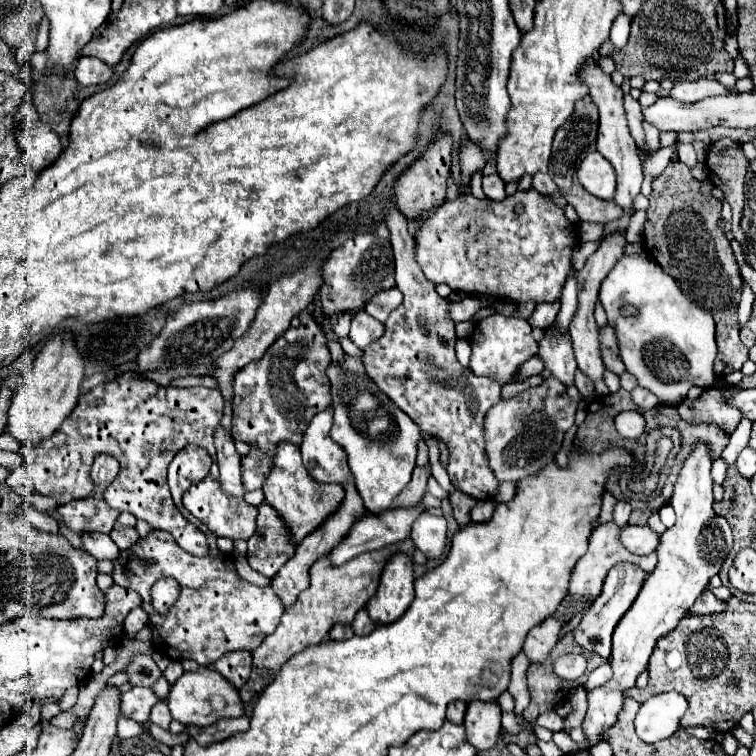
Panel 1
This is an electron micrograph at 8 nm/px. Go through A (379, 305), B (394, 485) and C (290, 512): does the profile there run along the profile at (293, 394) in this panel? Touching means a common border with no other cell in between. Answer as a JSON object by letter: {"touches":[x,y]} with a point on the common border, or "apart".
{"A":"apart","B":{"touches":[330,383]},"C":{"touches":[284,441]}}

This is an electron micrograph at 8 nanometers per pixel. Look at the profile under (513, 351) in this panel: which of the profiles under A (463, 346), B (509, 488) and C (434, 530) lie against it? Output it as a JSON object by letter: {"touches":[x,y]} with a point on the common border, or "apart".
{"A":{"touches":[471,351]},"B":"apart","C":"apart"}

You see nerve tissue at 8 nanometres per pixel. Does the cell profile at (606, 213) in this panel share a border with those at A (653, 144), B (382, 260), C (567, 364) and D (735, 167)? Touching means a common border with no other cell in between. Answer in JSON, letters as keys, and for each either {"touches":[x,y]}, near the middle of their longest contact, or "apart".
{"A":"apart","B":"apart","C":"apart","D":"apart"}

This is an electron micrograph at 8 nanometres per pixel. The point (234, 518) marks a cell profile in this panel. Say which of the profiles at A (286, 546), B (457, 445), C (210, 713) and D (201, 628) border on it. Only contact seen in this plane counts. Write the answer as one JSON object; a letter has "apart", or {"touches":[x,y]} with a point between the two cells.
{"A":{"touches":[256,523]},"B":"apart","C":"apart","D":{"touches":[211,532]}}

